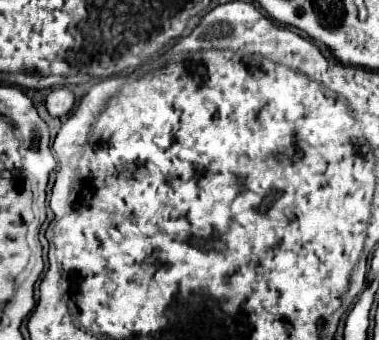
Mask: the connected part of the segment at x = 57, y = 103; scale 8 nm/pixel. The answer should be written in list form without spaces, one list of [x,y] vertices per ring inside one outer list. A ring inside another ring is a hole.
[[[56,87],[46,97],[46,107],[52,117],[64,117],[74,109],[74,93],[66,87]]]

